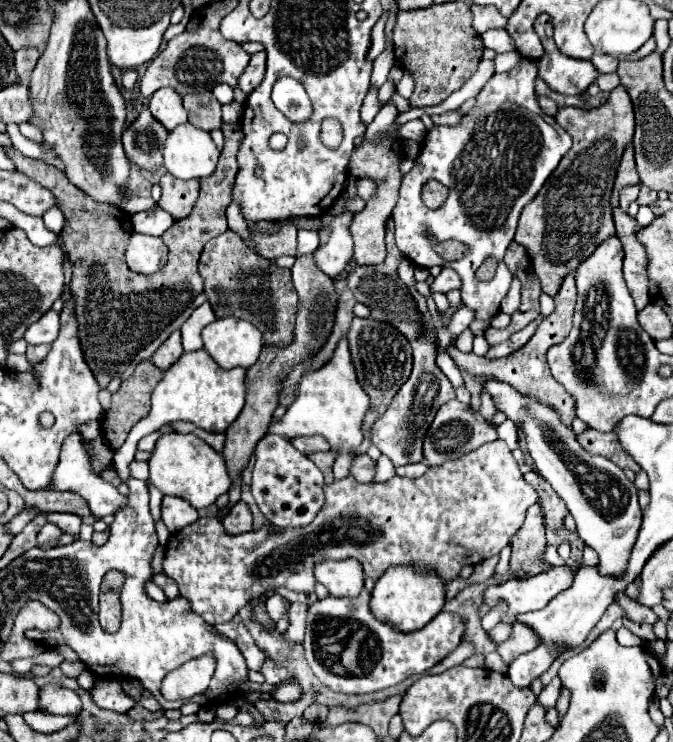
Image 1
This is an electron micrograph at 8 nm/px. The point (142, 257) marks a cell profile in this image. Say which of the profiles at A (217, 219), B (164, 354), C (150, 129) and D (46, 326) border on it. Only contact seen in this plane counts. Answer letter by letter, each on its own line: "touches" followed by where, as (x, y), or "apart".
A: touches (142, 273)
B: apart
C: apart
D: apart

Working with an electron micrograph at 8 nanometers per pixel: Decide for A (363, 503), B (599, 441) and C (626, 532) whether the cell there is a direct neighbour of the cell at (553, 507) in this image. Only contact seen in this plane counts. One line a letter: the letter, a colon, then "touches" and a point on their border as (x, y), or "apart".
A: touches (532, 486)
B: apart
C: touches (553, 490)

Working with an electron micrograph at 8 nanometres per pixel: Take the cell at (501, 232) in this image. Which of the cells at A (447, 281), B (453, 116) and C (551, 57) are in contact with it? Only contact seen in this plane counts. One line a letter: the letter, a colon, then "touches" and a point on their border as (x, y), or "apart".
A: touches (456, 272)
B: touches (449, 124)
C: touches (537, 68)

